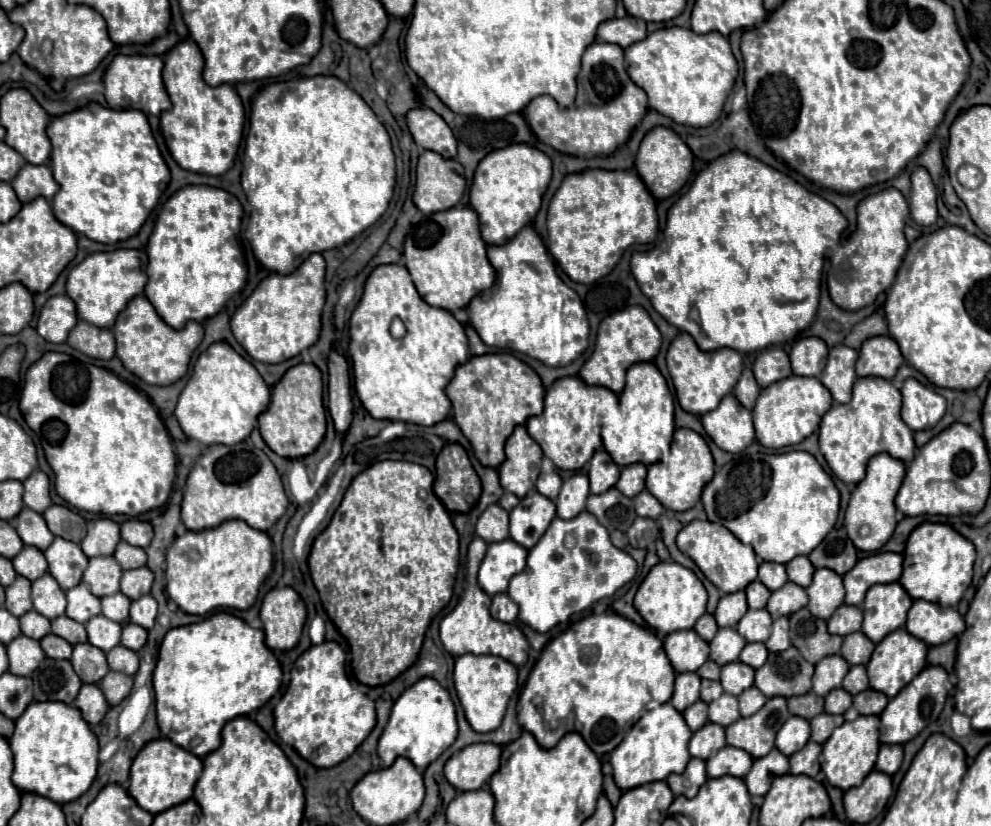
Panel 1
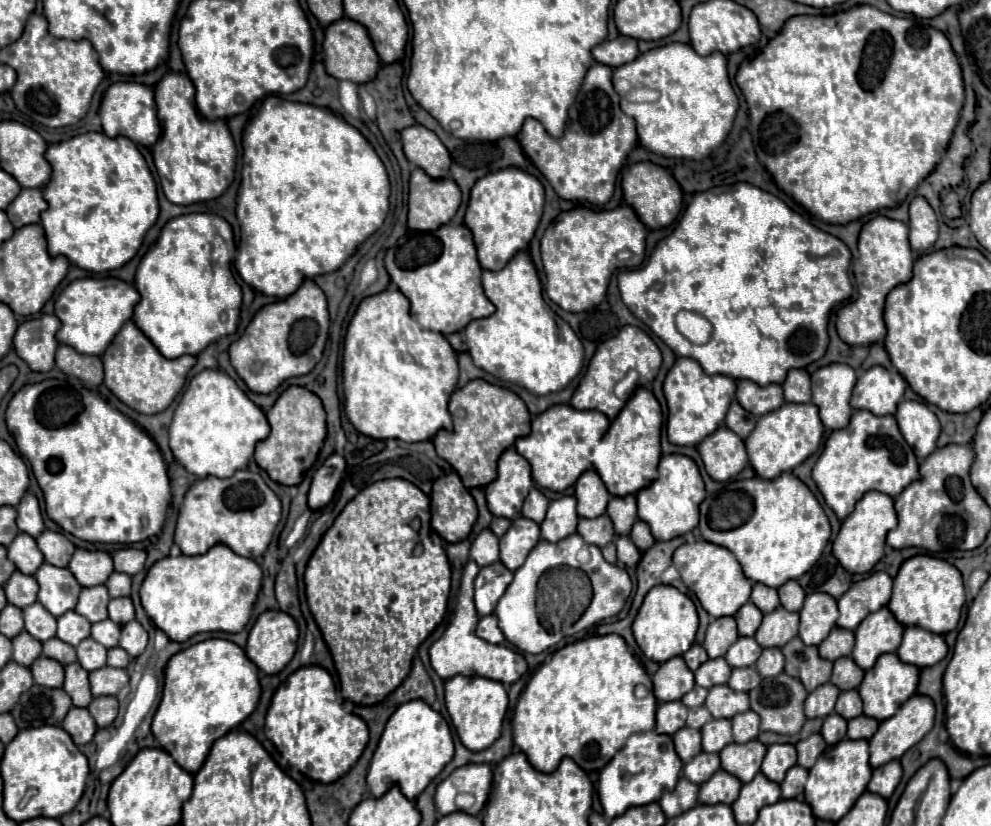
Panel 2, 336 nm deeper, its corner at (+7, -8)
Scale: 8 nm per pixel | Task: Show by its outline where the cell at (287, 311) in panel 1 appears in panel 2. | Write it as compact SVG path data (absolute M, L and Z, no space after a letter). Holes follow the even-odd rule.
M306 278L290 298L266 304L256 312L256 316L246 326L244 334L230 344L230 362L252 392L268 394L278 388L284 380L308 374L316 366L324 352L328 328L330 316L326 308L326 296L314 280ZM256 362L260 364L260 370L254 374L252 366Z

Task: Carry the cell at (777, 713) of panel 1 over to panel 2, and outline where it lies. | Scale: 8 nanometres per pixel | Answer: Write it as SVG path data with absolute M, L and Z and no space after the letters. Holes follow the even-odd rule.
M758 738L746 744L732 742L720 752L722 768L734 774L740 782L750 782L756 776L756 772L760 772L764 756L766 756L766 746Z

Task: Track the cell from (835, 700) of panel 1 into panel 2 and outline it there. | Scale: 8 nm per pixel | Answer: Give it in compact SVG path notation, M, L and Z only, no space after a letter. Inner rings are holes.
M832 712L824 718L824 726L822 726L822 736L826 738L828 744L834 744L834 742L840 742L842 738L846 738L846 720Z

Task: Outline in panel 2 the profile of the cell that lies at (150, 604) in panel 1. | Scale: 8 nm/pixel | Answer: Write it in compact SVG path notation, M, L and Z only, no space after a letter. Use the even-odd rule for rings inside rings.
M138 620L128 622L126 626L122 626L122 638L120 638L120 646L132 656L140 656L146 650L148 644L148 632L142 628L142 624Z

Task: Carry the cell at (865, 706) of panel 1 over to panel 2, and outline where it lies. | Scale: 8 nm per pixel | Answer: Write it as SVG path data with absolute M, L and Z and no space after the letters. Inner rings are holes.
M858 716L858 718L852 718L848 720L848 736L852 740L858 740L858 738L866 738L870 740L874 736L874 730L878 728L878 720L870 718L870 716Z

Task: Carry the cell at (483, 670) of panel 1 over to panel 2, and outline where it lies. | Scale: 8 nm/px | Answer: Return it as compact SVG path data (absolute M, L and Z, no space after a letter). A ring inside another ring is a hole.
M454 676L446 680L446 708L460 742L468 750L480 752L500 736L502 720L508 708L508 694L502 682L482 676Z

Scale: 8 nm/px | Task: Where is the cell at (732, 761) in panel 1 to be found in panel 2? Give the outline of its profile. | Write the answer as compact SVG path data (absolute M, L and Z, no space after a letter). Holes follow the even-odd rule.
M718 770L710 780L700 784L698 802L700 804L732 804L734 798L738 798L738 790L742 788L742 782L732 776L726 770Z

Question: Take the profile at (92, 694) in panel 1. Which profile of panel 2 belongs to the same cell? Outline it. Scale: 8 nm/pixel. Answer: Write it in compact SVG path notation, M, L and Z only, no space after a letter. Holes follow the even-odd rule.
M70 708L70 712L66 714L66 718L62 720L62 728L72 736L72 740L80 746L80 744L88 744L94 734L96 734L96 722L90 716L88 708Z

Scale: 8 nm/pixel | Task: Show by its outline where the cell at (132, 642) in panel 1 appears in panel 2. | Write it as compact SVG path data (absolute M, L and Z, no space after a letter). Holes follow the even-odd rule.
M114 646L108 650L108 666L126 668L128 664L130 664L130 656L126 654L126 650L122 650L120 646Z

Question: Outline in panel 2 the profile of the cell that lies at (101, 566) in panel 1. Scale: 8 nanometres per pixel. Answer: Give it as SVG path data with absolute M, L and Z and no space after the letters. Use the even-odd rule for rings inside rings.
M104 584L82 588L78 604L76 604L76 612L86 616L90 622L106 620L108 618L108 610L106 610L108 600L110 600L110 594Z

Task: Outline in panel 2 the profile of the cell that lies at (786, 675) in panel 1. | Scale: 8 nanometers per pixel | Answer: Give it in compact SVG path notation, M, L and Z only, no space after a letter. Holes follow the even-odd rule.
M786 672L774 676L774 678L764 678L758 688L750 690L750 708L760 716L760 730L770 730L778 734L796 734L800 732L802 724L806 722L804 714L804 700L808 692L802 686L798 678L788 676Z

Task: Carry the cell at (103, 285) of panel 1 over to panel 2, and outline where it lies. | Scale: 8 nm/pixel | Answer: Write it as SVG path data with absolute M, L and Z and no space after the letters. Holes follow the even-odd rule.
M78 278L70 282L56 300L56 316L60 318L58 340L74 346L82 354L102 354L110 344L110 338L132 318L134 302L138 302L138 290L120 278Z

